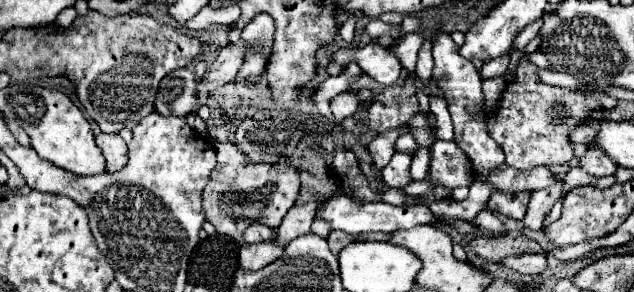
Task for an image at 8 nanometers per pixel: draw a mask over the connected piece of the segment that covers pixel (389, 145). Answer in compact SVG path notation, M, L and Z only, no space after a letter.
M408 126L396 128L396 130L388 130L388 132L384 132L384 134L378 134L378 136L370 142L370 146L368 146L368 152L370 152L370 158L372 158L372 170L374 170L376 178L378 178L378 180L376 180L376 182L378 182L378 184L376 184L378 190L384 188L382 170L384 170L384 166L388 164L388 160L392 158L392 154L396 152L396 150L394 150L396 140L398 140L400 134L406 134L406 132L410 132Z

